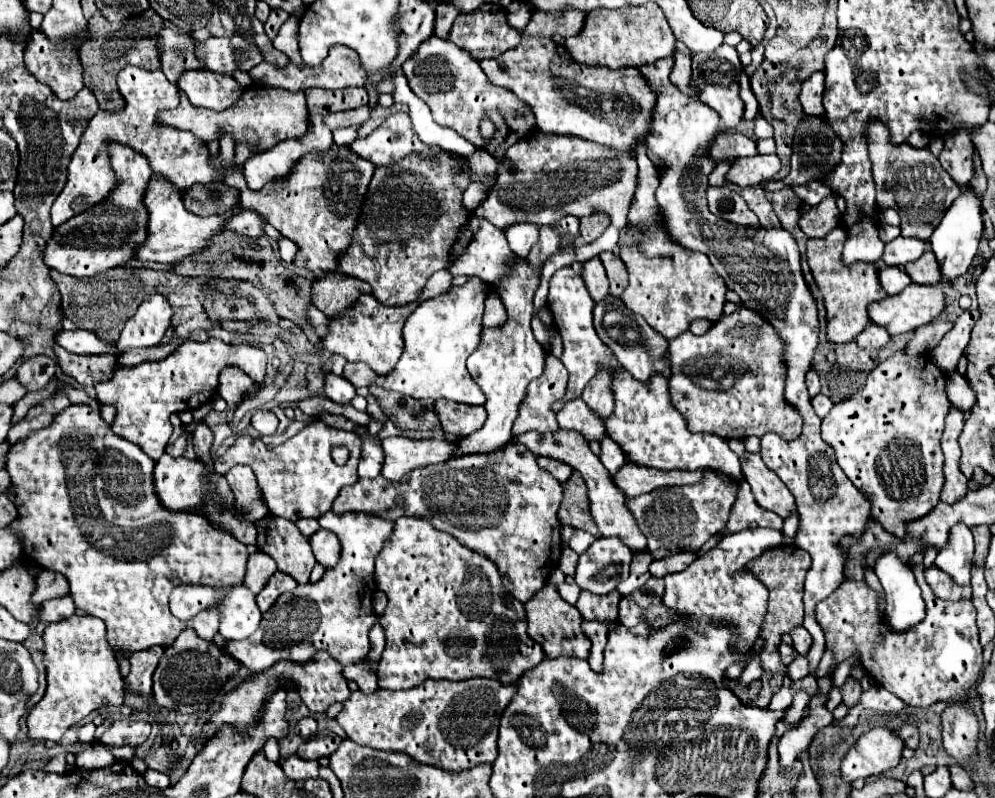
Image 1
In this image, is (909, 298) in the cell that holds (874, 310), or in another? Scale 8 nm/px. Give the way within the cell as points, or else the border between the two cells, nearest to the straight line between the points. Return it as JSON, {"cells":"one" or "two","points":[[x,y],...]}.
{"cells":"one","points":[[907,310]]}

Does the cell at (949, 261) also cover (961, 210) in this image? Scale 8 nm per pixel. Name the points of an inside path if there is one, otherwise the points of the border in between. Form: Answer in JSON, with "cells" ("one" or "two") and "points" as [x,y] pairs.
{"cells":"one","points":[[954,236]]}

